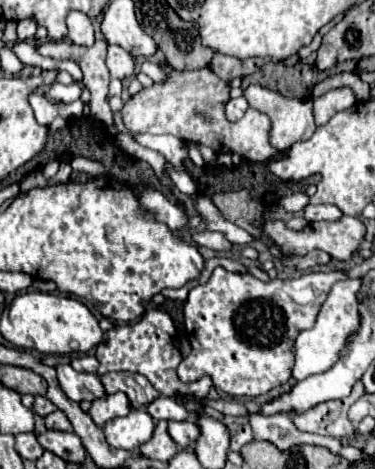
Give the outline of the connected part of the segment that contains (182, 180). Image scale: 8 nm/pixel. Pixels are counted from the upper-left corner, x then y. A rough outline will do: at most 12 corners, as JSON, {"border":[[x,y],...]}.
{"border":[[172,170],[170,172],[176,188],[188,196],[196,194],[196,184],[188,174]]}

